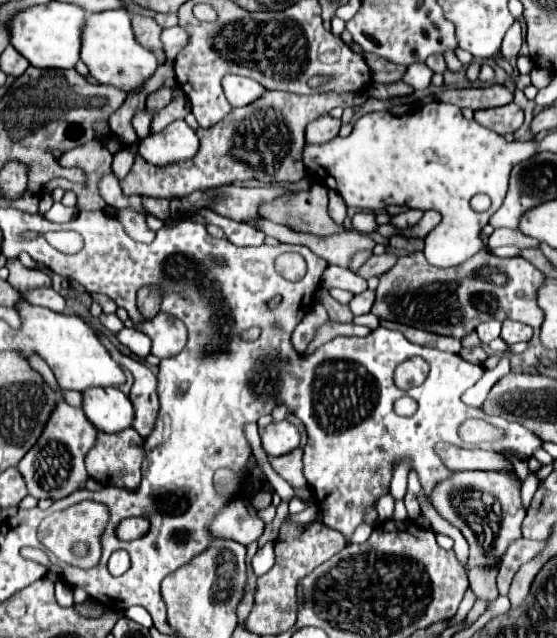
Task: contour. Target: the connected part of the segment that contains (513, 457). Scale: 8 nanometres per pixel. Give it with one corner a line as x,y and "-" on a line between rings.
506,453
504,456
512,462
515,473
521,480
524,480
531,473
527,461
519,461
519,456
521,456
520,454

